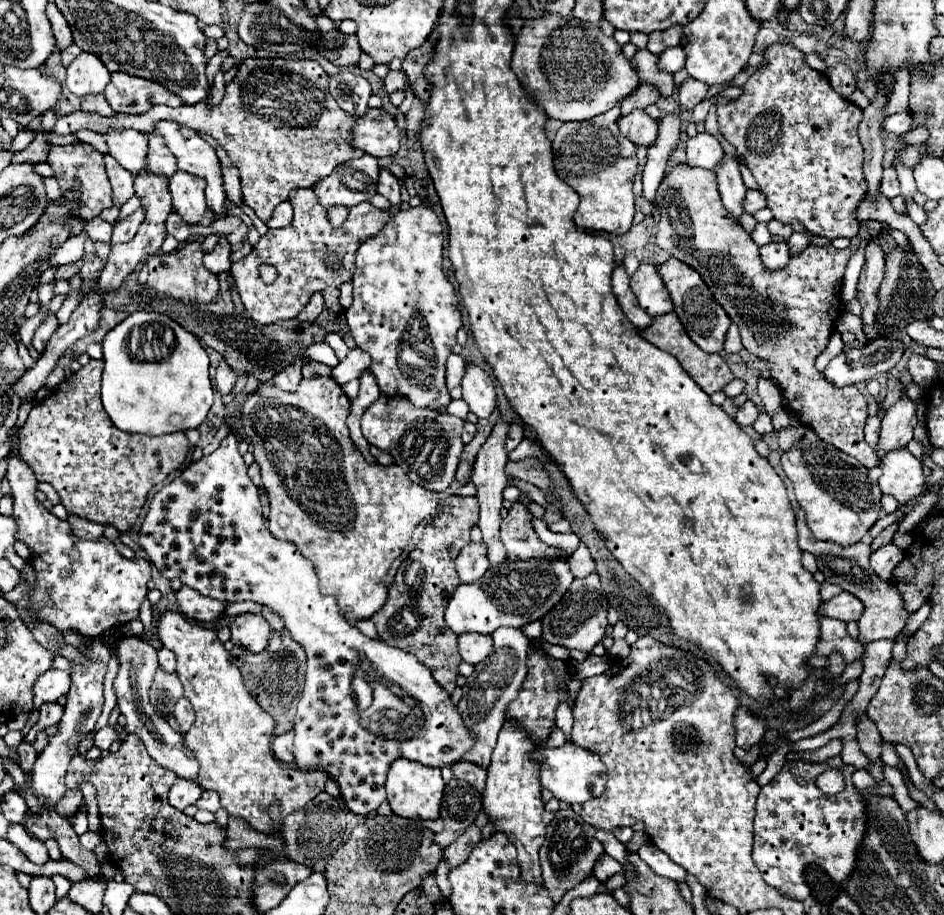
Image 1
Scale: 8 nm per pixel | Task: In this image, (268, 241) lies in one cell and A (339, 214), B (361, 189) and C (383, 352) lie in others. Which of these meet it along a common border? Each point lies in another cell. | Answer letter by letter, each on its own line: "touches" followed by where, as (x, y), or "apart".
A: touches (329, 220)
B: touches (317, 198)
C: touches (362, 241)

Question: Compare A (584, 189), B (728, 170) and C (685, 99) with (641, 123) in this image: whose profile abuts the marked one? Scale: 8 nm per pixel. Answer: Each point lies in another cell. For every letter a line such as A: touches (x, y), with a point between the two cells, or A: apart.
A: touches (623, 134)
B: apart
C: apart

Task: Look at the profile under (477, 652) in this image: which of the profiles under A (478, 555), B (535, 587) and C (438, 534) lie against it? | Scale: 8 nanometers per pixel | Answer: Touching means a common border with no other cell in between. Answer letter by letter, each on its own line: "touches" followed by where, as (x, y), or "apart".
A: apart
B: touches (475, 633)
C: touches (458, 649)

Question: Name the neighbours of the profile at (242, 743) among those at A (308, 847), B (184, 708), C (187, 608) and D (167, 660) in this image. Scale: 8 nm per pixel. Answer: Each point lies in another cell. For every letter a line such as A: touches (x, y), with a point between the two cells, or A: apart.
A: touches (304, 806)
B: touches (193, 711)
C: touches (188, 618)
D: touches (174, 656)

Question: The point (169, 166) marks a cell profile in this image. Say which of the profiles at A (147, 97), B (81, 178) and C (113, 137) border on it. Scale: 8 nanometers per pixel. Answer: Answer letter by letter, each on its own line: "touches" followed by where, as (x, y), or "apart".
A: apart
B: apart
C: touches (146, 153)

